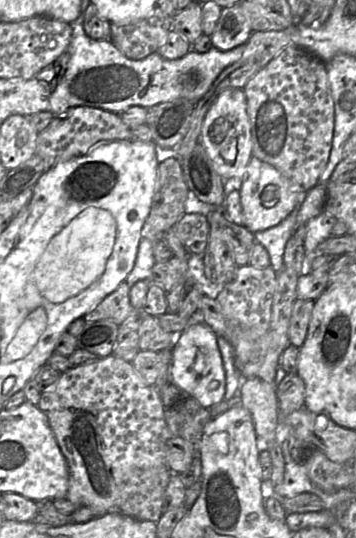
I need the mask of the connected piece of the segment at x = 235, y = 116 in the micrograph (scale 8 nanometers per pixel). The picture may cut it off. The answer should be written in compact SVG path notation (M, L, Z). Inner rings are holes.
M228 88L217 97L205 115L200 143L204 146L215 171L227 182L229 192L239 190L246 167L253 156L251 124L246 96L242 89Z

